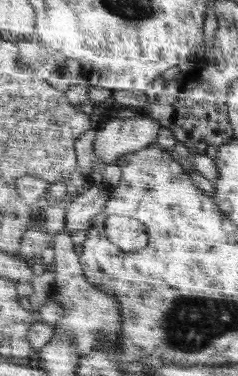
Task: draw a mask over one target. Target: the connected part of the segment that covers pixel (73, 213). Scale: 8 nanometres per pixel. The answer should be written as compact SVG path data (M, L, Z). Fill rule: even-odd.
M108 184L94 185L74 199L68 207L66 231L73 234L78 230L91 229L94 218L105 210L114 190L115 187Z

